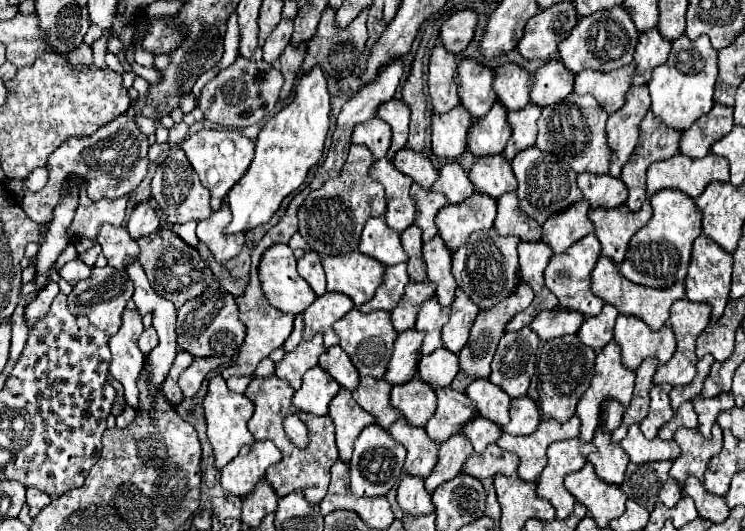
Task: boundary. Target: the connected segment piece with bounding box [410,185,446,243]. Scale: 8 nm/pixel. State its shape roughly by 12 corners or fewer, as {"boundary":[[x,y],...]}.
{"boundary":[[412,185],[416,201],[414,225],[422,241],[438,233],[434,217],[446,205],[446,197]]}

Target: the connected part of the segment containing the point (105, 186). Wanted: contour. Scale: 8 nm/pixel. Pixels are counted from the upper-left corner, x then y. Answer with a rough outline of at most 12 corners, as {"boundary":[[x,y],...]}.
{"boundary":[[126,115],[70,137],[48,159],[42,191],[24,193],[32,221],[50,223],[68,173],[92,199],[132,193],[148,171],[148,135]]}

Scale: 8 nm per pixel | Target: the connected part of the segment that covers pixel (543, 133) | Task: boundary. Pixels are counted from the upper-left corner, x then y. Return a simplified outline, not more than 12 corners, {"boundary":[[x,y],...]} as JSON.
{"boundary":[[570,93],[542,109],[536,147],[606,175],[608,115]]}

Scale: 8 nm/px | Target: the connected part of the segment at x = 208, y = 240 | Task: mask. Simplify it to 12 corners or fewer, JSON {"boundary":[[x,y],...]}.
{"boundary":[[230,207],[198,223],[198,239],[214,253],[218,263],[236,257],[244,235],[226,235]]}

